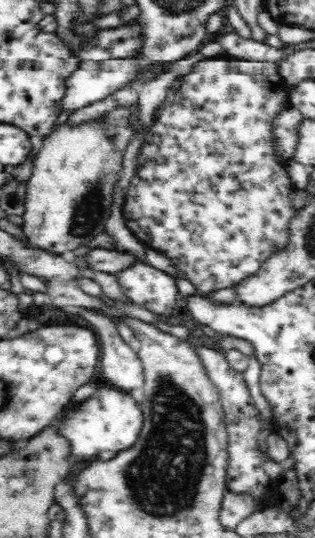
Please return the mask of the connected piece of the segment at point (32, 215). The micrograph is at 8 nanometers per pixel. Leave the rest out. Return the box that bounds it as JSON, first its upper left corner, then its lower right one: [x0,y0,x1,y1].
[23,103,138,254]

